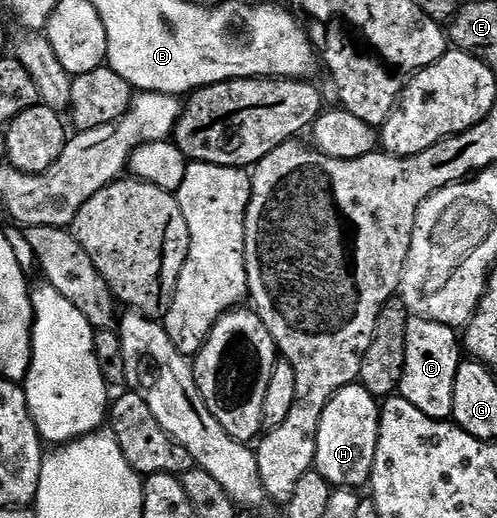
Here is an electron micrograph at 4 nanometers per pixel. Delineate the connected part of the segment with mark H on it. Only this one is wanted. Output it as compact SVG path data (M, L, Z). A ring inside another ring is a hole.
M345 385L332 395L324 415L320 419L320 431L316 431L316 459L314 469L328 479L332 487L361 490L372 475L372 463L376 459L376 443L380 435L382 410L379 398L373 397L361 385Z

